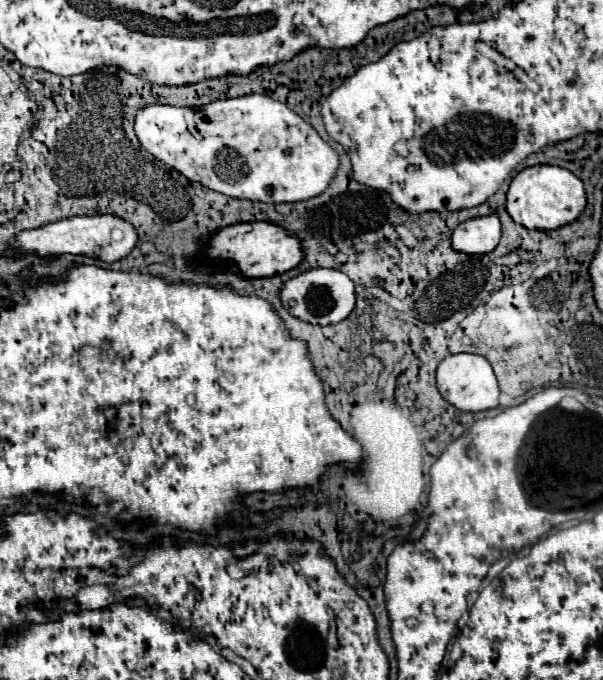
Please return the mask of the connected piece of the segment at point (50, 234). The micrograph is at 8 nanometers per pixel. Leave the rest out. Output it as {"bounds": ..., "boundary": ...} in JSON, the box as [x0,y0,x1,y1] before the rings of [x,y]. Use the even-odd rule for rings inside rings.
{"bounds":[18,214,138,262],"boundary":[[[92,214],[92,216],[72,216],[64,218],[34,230],[24,230],[18,234],[18,250],[34,250],[38,256],[50,258],[58,254],[86,254],[96,256],[104,262],[116,262],[132,252],[132,248],[138,242],[136,228],[130,222],[124,222],[124,218],[116,214]],[[100,246],[100,254],[94,252],[94,248]]]}

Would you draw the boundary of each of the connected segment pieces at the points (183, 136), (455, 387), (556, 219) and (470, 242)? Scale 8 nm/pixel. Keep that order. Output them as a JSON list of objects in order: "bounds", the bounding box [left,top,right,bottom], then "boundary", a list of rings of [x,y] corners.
[{"bounds":[134,94,340,202],"boundary":[[[264,94],[216,100],[200,108],[146,106],[136,114],[134,130],[140,144],[154,158],[166,162],[188,180],[252,202],[314,198],[330,186],[340,166],[336,150],[302,116]]]},{"bounds":[438,354,500,412],"boundary":[[[450,354],[438,366],[438,390],[444,400],[464,412],[480,412],[498,406],[500,388],[490,362],[480,354]]]},{"bounds":[506,166,586,230],"boundary":[[[532,166],[518,172],[508,190],[506,210],[516,224],[530,230],[556,230],[574,222],[586,208],[584,184],[570,170],[560,166]]]},{"bounds":[452,214,500,254],"boundary":[[[496,214],[470,218],[452,232],[452,248],[464,254],[488,254],[500,242],[500,218]]]}]

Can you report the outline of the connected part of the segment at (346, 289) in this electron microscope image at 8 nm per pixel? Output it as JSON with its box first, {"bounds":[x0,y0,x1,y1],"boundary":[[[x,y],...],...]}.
{"bounds":[280,268,356,326],"boundary":[[[314,268],[314,270],[302,272],[300,276],[288,280],[282,286],[280,298],[284,304],[294,302],[294,306],[290,306],[292,316],[306,320],[310,324],[320,324],[320,326],[342,322],[344,318],[348,318],[348,314],[356,306],[354,282],[344,272],[334,270],[334,268]]]}

